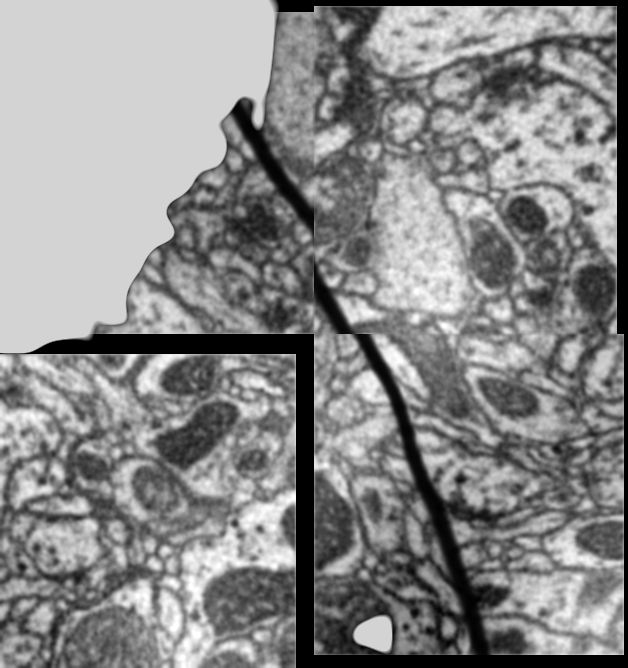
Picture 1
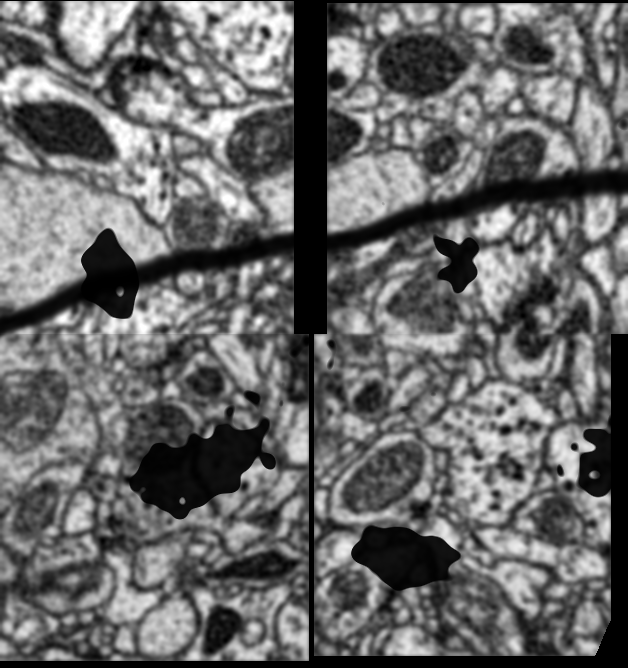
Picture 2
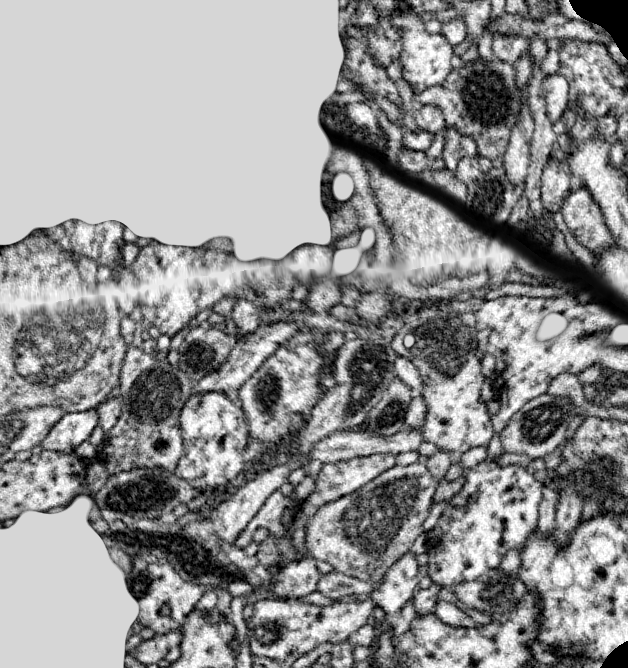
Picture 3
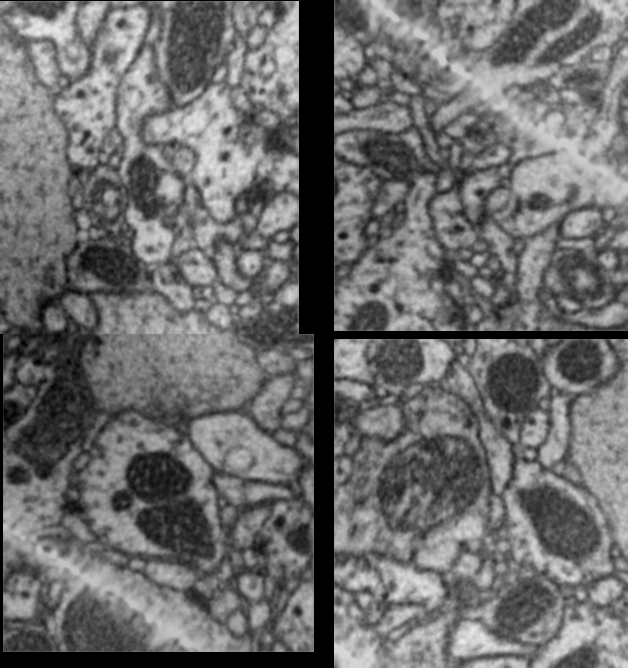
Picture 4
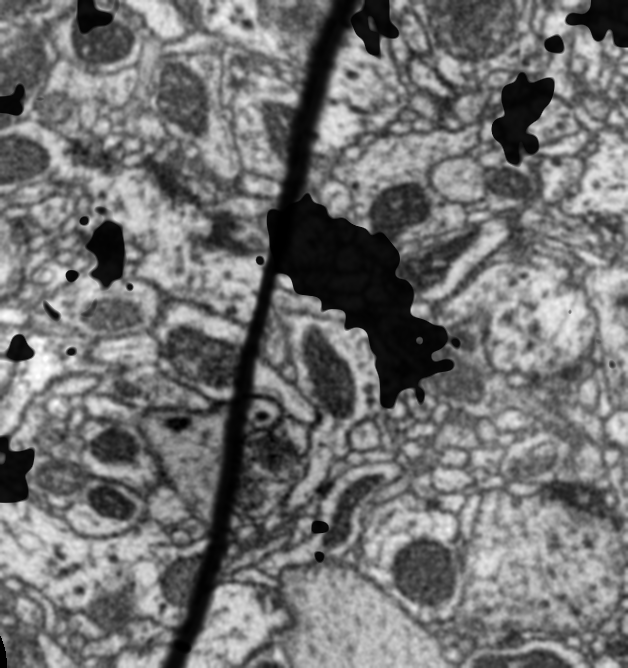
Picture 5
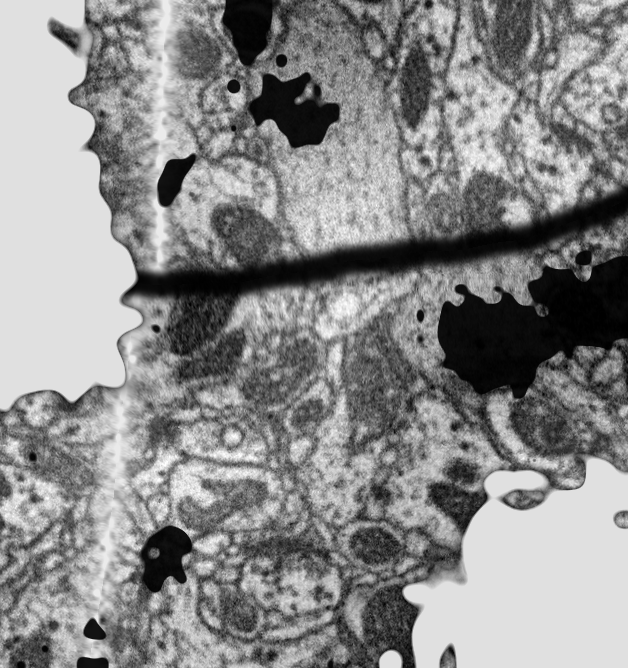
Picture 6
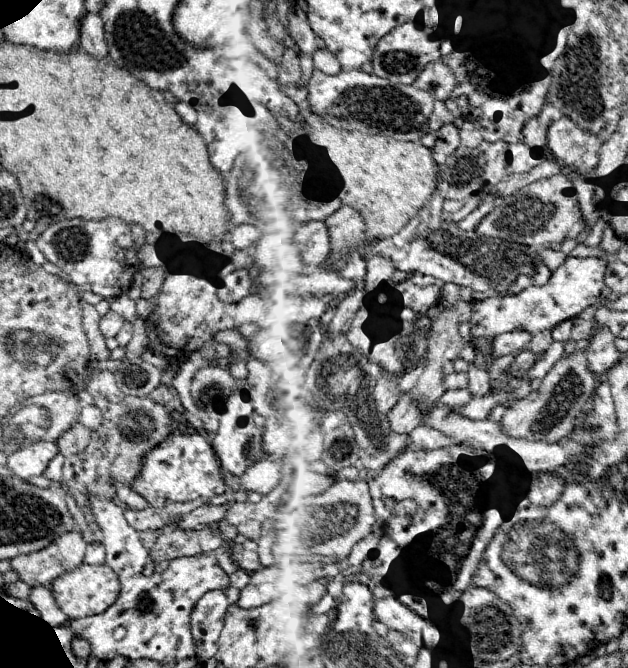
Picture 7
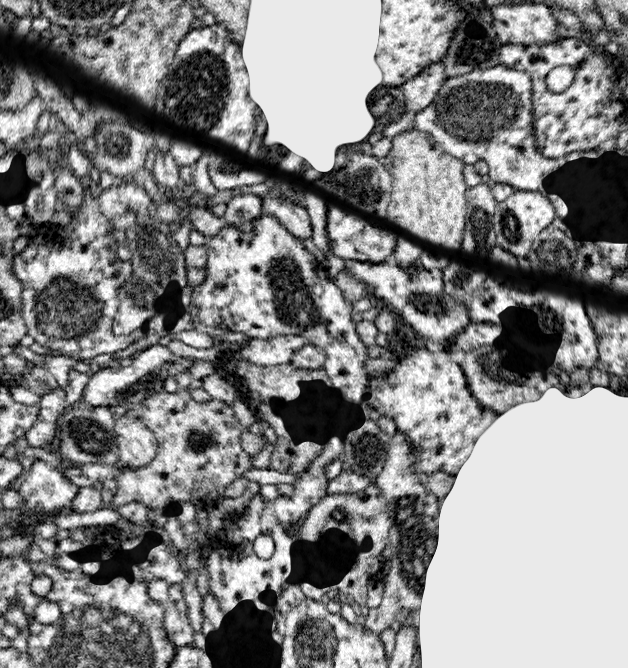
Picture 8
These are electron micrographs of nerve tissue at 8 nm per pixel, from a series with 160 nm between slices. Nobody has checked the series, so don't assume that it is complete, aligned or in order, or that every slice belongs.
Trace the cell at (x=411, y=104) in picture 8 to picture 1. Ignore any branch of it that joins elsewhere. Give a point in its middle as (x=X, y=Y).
(x=403, y=118)

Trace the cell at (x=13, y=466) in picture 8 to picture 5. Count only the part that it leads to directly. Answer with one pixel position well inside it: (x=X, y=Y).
(x=567, y=146)

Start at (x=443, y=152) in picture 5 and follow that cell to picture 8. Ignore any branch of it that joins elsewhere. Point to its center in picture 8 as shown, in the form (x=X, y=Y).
(x=198, y=441)

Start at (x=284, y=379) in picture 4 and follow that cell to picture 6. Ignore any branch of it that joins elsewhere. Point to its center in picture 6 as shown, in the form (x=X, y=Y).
(x=617, y=365)

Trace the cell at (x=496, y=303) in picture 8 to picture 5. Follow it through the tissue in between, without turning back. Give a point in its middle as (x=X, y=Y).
(x=41, y=359)

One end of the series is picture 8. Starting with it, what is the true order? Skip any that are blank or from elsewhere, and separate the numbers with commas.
8, 5, 1, 7, 2, 3, 6, 4

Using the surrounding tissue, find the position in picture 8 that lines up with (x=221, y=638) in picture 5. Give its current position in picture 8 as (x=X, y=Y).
(x=416, y=30)

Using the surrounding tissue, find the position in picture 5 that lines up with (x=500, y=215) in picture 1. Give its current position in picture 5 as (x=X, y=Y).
(x=128, y=499)

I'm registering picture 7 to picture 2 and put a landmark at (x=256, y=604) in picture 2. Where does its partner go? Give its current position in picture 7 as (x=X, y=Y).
(x=182, y=591)

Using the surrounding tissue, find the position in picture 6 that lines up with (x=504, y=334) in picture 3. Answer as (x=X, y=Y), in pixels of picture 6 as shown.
(x=420, y=443)

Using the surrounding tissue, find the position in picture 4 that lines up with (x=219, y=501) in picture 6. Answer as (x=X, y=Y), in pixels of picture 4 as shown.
(x=565, y=187)

